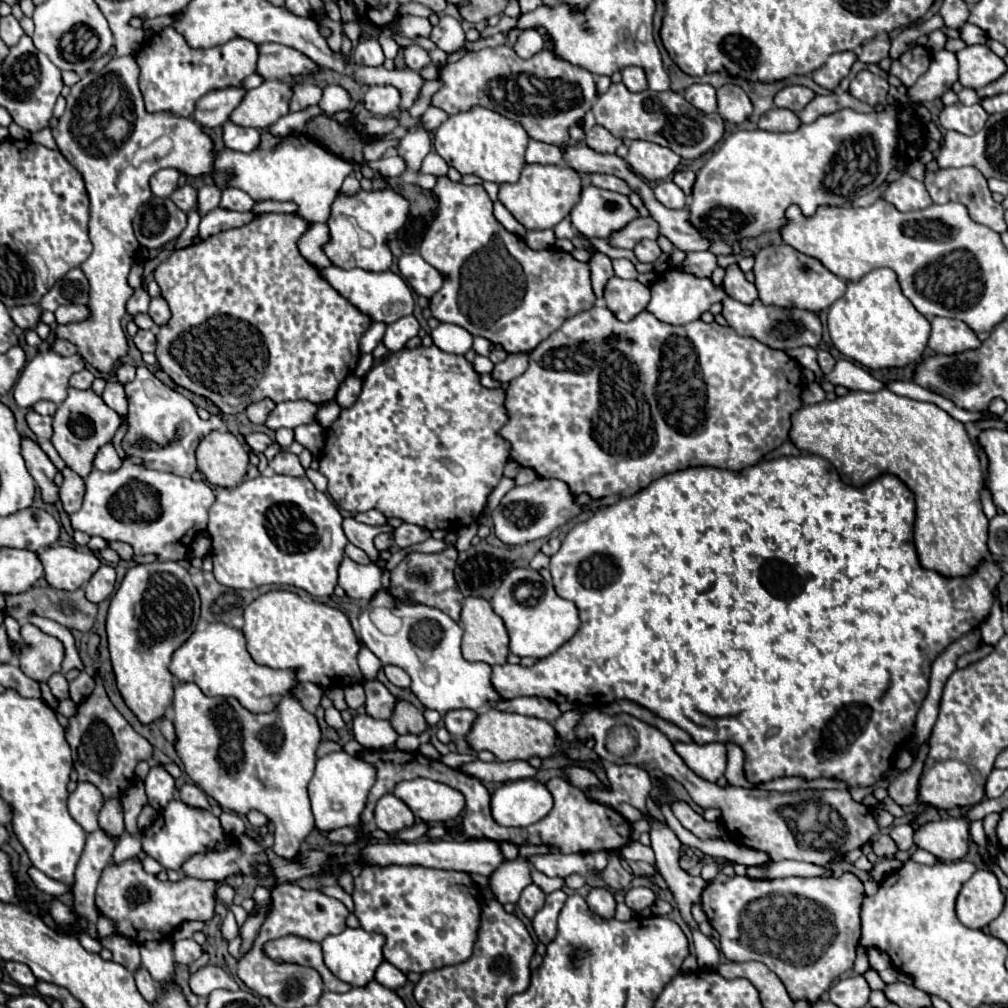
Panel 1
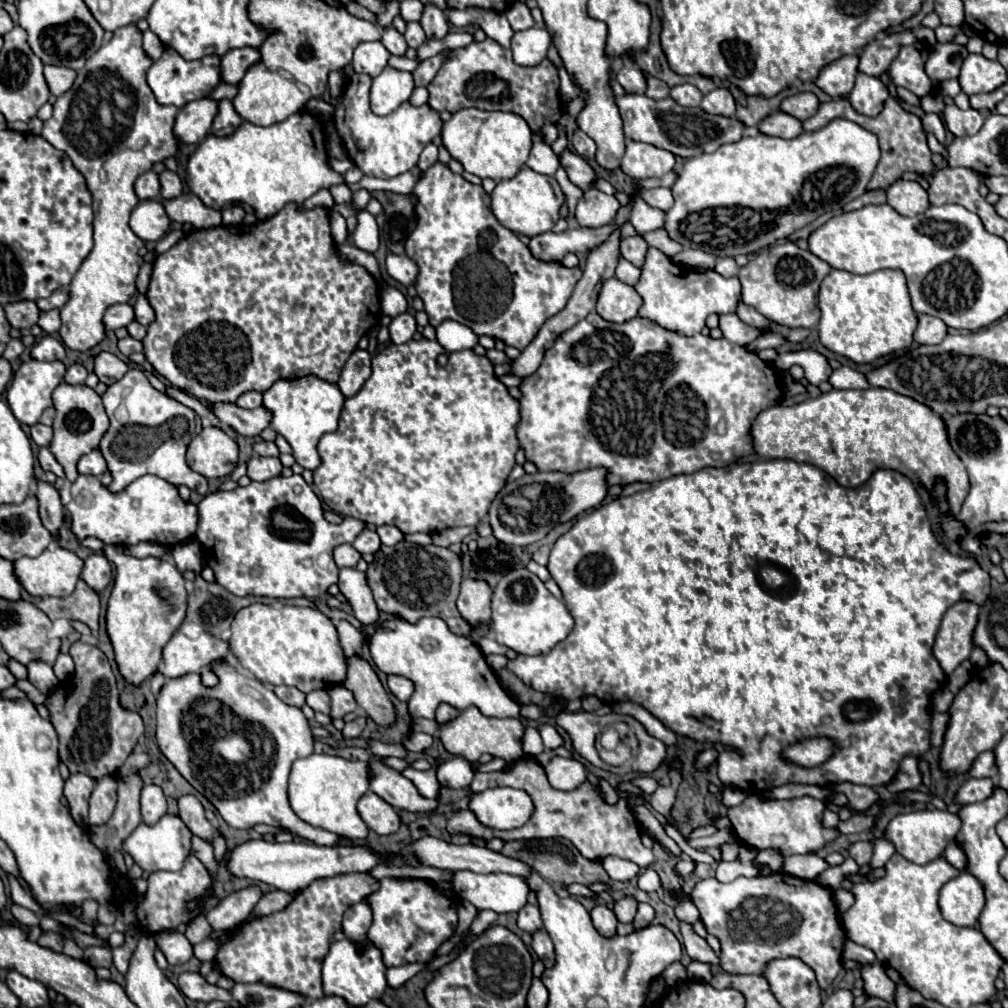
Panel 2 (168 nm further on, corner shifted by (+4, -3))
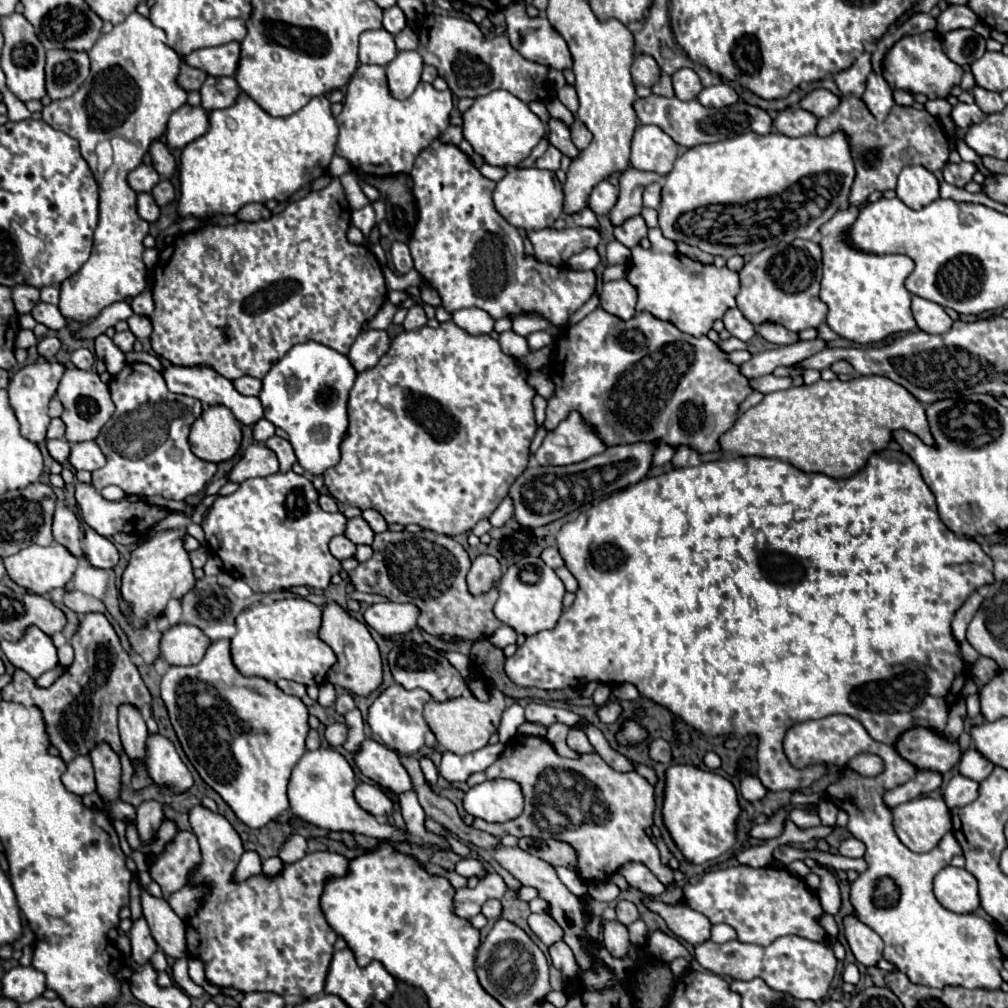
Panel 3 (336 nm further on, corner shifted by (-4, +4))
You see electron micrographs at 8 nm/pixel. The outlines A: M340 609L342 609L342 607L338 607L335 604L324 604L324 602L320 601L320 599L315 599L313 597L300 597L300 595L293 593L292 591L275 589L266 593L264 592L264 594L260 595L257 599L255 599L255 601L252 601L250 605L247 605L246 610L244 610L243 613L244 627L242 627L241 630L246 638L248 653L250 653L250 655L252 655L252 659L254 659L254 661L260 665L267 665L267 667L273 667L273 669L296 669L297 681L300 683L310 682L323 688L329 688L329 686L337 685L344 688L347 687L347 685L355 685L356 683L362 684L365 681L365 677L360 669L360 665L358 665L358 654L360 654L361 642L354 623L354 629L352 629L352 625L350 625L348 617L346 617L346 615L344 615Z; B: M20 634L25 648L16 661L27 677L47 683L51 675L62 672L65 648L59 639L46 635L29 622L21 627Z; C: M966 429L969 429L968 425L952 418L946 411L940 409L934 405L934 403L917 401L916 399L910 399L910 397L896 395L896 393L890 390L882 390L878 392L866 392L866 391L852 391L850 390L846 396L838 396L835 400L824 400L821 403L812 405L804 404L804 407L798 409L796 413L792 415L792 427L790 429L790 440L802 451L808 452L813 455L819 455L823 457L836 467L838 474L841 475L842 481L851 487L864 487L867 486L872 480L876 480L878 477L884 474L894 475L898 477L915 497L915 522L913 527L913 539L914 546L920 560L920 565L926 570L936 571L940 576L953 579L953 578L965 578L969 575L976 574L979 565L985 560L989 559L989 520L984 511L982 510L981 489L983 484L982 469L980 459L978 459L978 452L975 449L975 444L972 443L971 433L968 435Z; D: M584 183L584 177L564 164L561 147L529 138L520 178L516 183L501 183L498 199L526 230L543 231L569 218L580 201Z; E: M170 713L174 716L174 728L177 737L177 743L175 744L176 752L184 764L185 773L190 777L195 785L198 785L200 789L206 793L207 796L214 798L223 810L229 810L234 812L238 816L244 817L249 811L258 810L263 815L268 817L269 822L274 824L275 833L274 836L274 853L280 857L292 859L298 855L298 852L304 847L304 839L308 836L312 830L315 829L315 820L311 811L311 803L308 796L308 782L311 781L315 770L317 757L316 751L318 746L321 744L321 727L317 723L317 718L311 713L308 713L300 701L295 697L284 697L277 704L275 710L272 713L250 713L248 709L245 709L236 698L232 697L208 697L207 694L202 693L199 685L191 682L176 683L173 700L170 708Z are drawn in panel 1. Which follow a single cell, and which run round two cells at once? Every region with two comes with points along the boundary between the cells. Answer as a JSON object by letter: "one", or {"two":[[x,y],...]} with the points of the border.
{"A":"one","B":"one","C":"one","D":{"two":[[525,164],[544,164],[563,164]]},"E":"one"}

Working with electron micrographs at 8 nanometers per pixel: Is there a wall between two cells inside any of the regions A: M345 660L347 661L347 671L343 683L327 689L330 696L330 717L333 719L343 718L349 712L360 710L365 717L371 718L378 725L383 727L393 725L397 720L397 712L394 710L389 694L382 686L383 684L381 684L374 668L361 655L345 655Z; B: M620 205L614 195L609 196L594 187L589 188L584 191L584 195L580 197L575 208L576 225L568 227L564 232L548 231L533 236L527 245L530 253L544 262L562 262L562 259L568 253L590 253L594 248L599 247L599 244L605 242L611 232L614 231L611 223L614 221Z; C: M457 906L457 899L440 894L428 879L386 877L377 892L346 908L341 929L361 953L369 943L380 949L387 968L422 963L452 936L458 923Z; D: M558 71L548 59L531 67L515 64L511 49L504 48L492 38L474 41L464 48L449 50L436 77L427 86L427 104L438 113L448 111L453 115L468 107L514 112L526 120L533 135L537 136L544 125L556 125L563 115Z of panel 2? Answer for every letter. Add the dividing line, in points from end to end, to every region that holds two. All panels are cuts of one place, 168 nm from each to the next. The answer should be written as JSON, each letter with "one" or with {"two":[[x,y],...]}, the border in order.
{"A":{"two":[[340,685],[343,685],[352,694],[358,709]]},"B":{"two":[[610,224],[605,223],[597,227],[576,225]]},"C":{"two":[[365,898],[372,913],[372,921],[367,929],[367,937],[370,942]]},"D":"one"}

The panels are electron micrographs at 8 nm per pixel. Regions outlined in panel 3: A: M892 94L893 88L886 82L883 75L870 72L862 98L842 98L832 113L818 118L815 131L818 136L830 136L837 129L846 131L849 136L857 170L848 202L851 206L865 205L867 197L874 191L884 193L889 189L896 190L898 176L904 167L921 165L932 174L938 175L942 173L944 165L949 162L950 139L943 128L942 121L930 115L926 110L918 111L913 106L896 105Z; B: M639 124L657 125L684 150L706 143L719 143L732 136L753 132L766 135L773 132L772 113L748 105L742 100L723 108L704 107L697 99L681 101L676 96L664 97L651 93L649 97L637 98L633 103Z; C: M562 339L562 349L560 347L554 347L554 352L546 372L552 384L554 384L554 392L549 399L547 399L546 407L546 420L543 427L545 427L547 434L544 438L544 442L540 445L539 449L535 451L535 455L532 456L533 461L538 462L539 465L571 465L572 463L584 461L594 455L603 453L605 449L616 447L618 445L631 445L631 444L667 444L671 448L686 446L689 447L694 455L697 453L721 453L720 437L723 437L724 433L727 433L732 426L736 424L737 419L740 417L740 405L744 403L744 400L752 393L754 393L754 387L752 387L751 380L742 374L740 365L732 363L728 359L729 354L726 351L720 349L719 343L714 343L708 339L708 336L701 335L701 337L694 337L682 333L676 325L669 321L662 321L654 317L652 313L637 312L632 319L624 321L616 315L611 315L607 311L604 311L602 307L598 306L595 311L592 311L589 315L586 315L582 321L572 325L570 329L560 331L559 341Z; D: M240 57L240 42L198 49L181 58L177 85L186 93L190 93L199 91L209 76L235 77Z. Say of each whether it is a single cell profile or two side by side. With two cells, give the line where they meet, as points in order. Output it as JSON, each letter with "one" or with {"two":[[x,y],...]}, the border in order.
{"A":{"two":[[862,98],[861,100],[865,106],[880,119],[883,119],[895,104]]},"B":"one","C":{"two":[[547,432],[551,431],[574,411],[607,447]]},"D":{"two":[[182,58],[190,64],[202,68],[209,75]]}}

